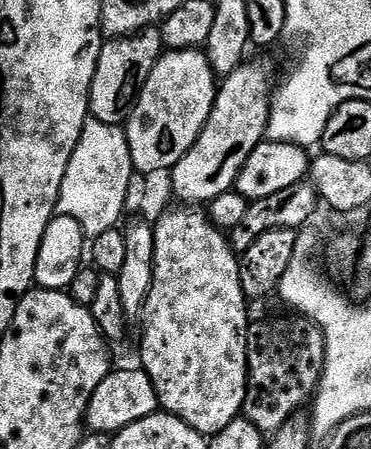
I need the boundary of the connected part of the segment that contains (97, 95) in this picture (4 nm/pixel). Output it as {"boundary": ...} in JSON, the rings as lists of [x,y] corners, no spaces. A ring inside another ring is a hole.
{"boundary":[[[146,29],[135,35],[126,35],[119,39],[102,42],[99,61],[95,65],[95,77],[89,90],[89,114],[104,123],[124,124],[133,111],[151,69],[163,54],[161,32],[157,29]]]}

